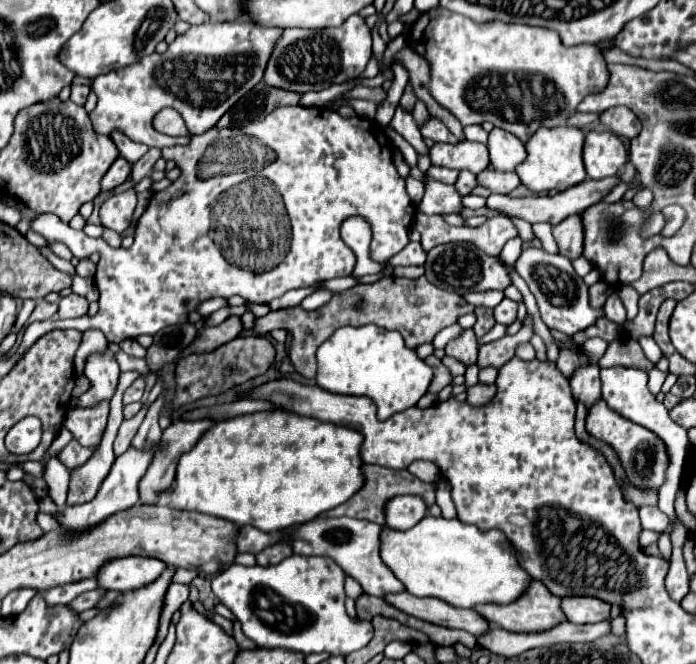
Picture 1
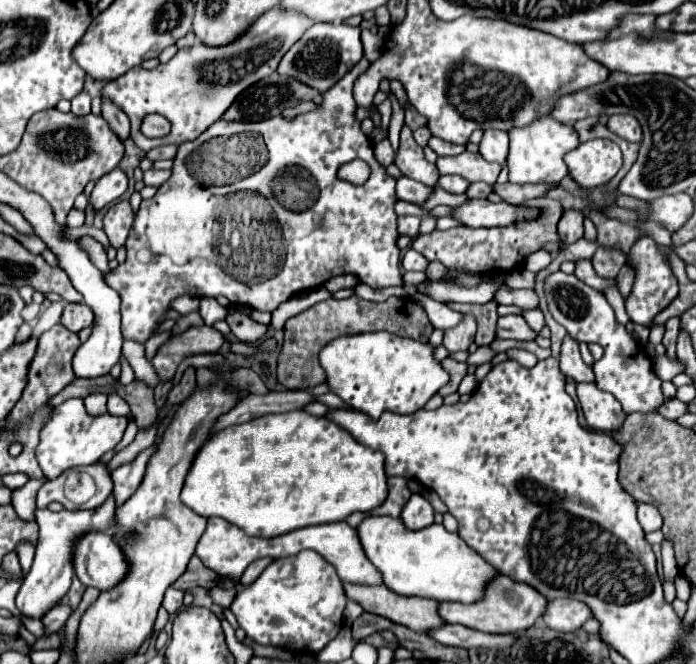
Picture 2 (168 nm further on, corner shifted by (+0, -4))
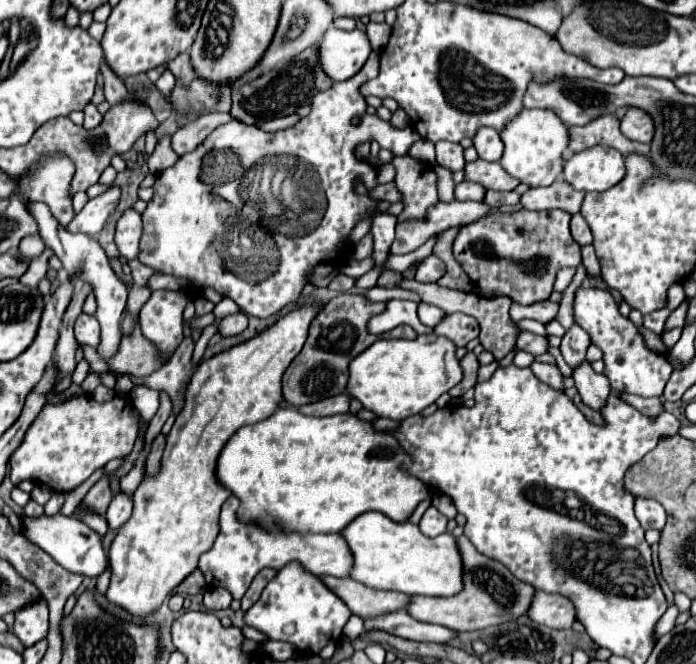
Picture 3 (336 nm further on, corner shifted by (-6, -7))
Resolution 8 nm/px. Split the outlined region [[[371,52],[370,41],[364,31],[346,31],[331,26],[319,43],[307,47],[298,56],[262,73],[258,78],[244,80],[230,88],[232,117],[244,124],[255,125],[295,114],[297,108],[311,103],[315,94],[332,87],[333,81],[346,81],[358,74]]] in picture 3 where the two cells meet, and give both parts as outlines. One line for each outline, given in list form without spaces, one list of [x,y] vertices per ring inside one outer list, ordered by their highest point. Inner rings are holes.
[[[331,26],[319,41],[319,65],[332,81],[346,81],[360,72],[371,52],[364,31],[346,31]]]
[[[319,43],[309,46],[291,60],[275,66],[273,70],[262,73],[258,78],[243,81],[230,88],[232,99],[231,114],[234,119],[244,124],[266,123],[272,118],[295,114],[297,108],[311,103],[315,94],[332,87],[333,81],[319,65]]]

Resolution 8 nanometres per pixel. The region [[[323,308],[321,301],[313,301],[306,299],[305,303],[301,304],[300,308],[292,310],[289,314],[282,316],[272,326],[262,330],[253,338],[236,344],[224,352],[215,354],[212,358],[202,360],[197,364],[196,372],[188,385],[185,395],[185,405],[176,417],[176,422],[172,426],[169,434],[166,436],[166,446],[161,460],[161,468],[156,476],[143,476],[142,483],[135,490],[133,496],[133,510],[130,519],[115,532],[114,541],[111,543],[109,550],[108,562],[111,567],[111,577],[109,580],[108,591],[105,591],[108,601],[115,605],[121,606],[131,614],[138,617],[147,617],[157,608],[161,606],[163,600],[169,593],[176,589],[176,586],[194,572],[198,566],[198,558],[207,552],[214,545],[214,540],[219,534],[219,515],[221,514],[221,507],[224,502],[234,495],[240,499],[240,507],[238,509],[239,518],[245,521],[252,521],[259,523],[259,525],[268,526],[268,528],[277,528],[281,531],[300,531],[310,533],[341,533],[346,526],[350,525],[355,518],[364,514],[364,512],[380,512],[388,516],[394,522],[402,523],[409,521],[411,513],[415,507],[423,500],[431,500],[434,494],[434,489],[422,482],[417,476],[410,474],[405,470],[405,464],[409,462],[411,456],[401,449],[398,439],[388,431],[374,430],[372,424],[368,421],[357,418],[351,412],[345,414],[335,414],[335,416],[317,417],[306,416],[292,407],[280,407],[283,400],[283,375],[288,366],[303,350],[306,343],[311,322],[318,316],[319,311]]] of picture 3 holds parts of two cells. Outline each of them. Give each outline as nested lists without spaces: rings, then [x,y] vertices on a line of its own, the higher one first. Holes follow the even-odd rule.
[[[306,299],[300,308],[282,316],[253,338],[197,364],[185,395],[184,408],[166,436],[161,468],[156,476],[143,476],[144,479],[132,498],[133,510],[130,519],[115,532],[108,555],[111,567],[109,588],[104,592],[108,601],[138,617],[147,617],[161,606],[166,596],[176,589],[186,576],[197,569],[199,556],[214,545],[219,534],[221,507],[231,495],[230,490],[220,484],[216,475],[220,451],[242,426],[266,420],[279,410],[283,400],[284,372],[294,357],[303,350],[311,322],[322,308],[321,301]]]
[[[280,407],[276,410],[272,416],[262,420],[261,422],[242,426],[238,429],[226,442],[224,449],[220,451],[220,456],[217,461],[217,478],[225,488],[230,490],[231,495],[234,495],[240,499],[240,507],[238,509],[239,518],[245,521],[252,521],[253,523],[259,523],[259,525],[268,526],[268,528],[277,528],[281,531],[300,531],[310,533],[341,533],[346,526],[350,525],[355,518],[364,514],[364,512],[380,512],[385,516],[388,516],[390,520],[394,522],[402,523],[409,521],[411,513],[415,507],[423,500],[431,500],[434,494],[434,489],[422,482],[417,476],[410,474],[405,470],[405,464],[409,462],[411,456],[401,449],[401,445],[398,443],[398,439],[395,438],[392,433],[388,431],[374,430],[372,424],[368,421],[357,418],[356,415],[351,412],[345,414],[335,414],[335,416],[317,417],[306,416],[292,407]]]

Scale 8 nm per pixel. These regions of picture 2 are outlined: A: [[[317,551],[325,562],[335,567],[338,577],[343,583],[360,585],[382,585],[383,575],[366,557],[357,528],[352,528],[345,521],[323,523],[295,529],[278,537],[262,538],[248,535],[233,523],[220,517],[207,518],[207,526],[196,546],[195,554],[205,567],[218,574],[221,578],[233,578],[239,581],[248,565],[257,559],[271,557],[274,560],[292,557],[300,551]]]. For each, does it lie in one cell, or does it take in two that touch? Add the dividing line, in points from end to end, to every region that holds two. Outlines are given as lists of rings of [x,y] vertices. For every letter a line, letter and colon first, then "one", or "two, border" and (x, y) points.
A: one

